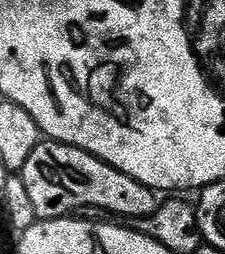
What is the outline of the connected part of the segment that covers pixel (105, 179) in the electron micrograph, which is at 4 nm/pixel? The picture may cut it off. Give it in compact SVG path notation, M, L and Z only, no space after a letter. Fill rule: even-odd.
M41 141L30 153L26 165L19 171L19 177L26 185L26 193L34 205L34 213L37 220L63 219L71 216L83 206L96 206L107 212L109 216L124 215L125 220L137 219L138 217L150 217L158 206L157 192L151 187L142 185L142 181L134 181L126 173L114 169L109 163L103 163L98 157L94 157L89 151L83 151L77 147L71 147L65 143Z

